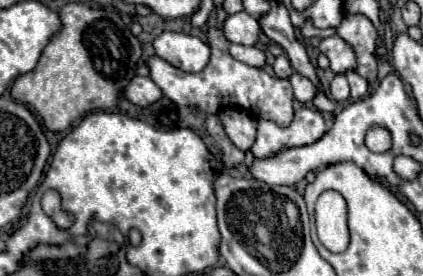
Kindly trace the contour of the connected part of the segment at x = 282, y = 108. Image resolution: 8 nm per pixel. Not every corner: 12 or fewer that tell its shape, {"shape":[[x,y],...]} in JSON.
{"shape":[[220,29],[200,73],[152,55],[150,79],[178,105],[238,107],[286,127],[288,79],[236,61]]}

